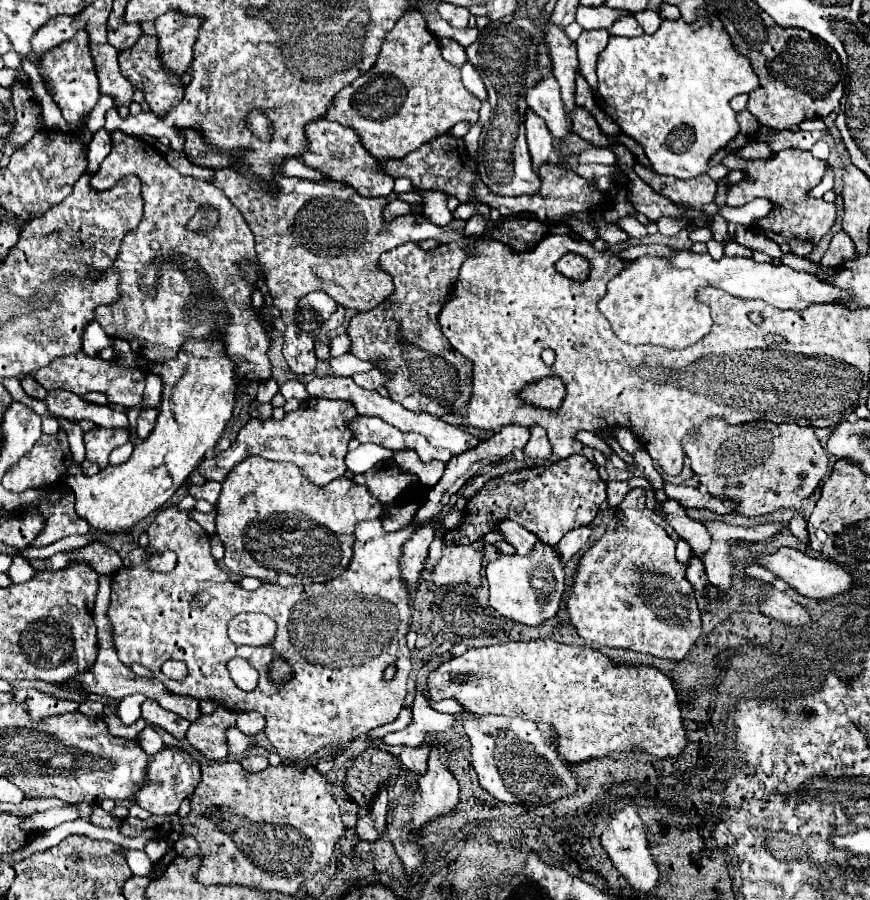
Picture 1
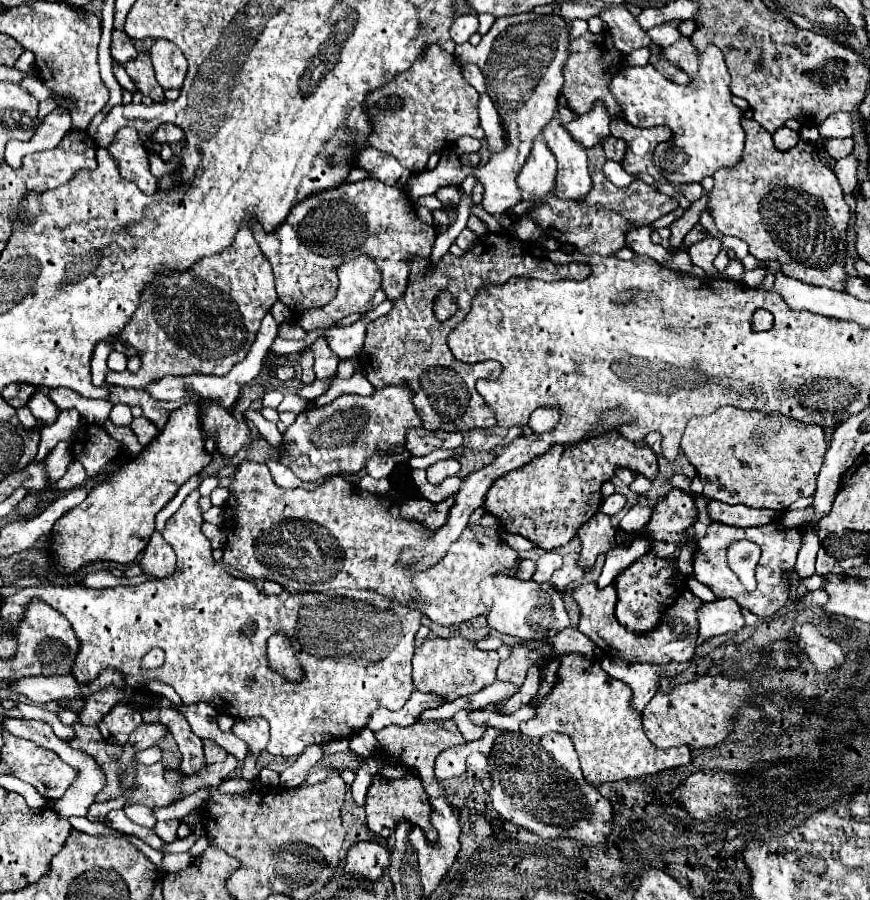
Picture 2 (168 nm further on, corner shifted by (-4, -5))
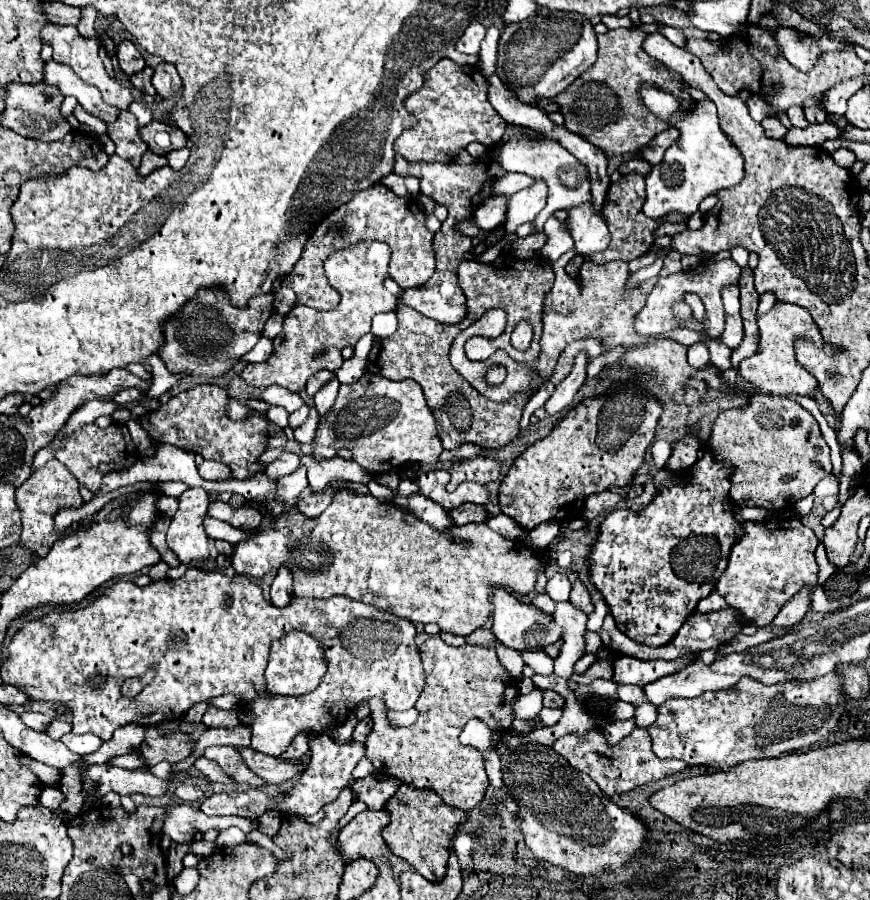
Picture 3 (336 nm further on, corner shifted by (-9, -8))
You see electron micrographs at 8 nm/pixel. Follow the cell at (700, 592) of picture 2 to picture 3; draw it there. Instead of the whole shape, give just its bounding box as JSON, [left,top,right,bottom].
[696,592,728,614]

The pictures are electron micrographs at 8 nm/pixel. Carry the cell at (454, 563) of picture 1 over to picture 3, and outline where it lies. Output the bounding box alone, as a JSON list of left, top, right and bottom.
[232,490,560,636]

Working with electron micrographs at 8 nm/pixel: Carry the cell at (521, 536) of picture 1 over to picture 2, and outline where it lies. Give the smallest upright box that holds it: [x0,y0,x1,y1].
[535,551,561,583]

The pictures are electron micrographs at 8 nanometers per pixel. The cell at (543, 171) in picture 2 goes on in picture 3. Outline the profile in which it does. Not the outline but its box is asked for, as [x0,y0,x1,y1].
[504,180,548,234]

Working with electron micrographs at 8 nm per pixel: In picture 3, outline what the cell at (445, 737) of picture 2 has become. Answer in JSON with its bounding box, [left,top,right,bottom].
[364,638,518,810]

